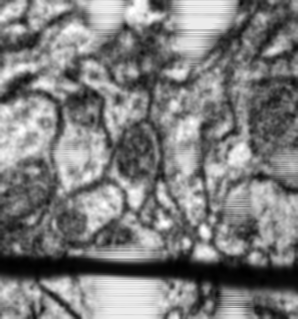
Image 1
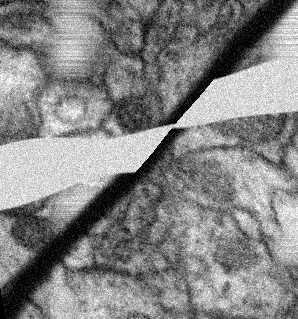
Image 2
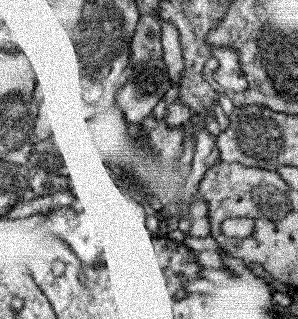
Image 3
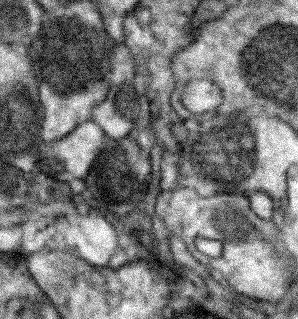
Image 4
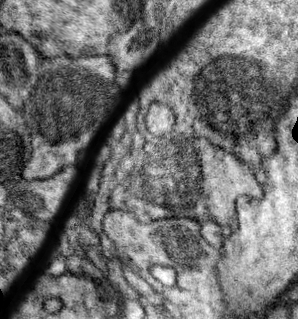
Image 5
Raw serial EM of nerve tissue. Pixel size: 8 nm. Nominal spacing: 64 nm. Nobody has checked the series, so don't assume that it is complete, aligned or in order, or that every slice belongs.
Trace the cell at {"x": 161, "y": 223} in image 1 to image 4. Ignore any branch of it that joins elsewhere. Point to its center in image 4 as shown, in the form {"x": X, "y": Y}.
{"x": 145, "y": 138}

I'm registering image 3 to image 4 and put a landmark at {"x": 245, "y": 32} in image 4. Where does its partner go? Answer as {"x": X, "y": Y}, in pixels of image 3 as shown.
{"x": 261, "y": 16}

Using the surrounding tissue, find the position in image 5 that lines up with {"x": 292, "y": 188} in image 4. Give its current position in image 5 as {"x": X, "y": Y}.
{"x": 244, "y": 217}

